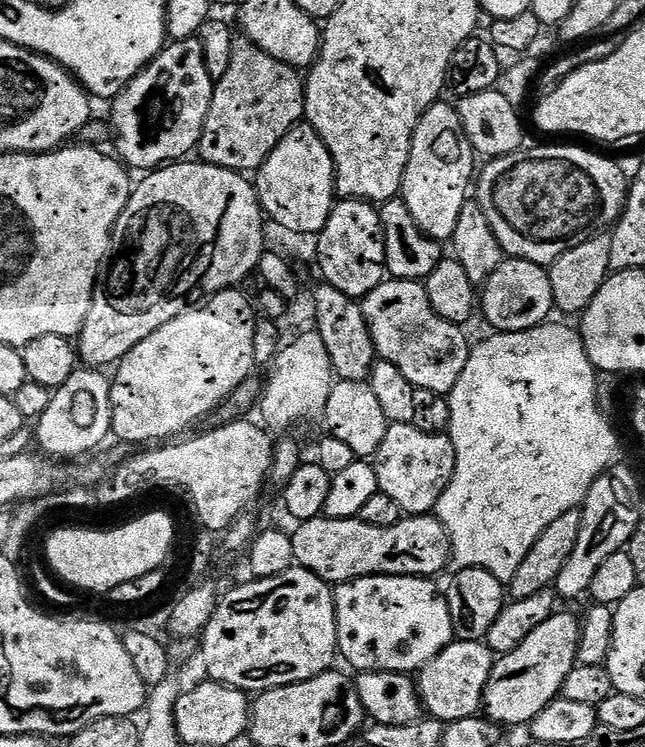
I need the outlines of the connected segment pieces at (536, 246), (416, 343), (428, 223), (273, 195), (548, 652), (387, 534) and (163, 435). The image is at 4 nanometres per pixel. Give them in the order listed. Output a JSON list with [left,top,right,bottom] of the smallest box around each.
[[474,148,629,265],[362,279,470,394],[400,102,478,241],[254,124,337,237],[483,610,580,726],[291,515,452,585],[111,288,257,446]]

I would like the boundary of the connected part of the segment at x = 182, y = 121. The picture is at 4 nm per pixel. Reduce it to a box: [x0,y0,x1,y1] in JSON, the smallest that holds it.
[111,38,214,170]

